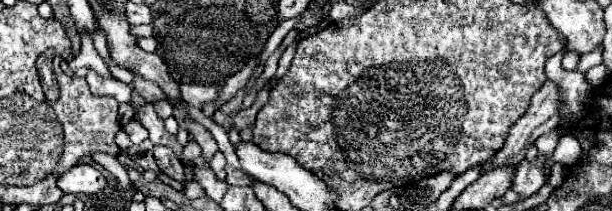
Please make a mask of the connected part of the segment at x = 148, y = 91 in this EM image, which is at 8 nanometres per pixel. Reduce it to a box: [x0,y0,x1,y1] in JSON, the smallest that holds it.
[133,76,172,104]

